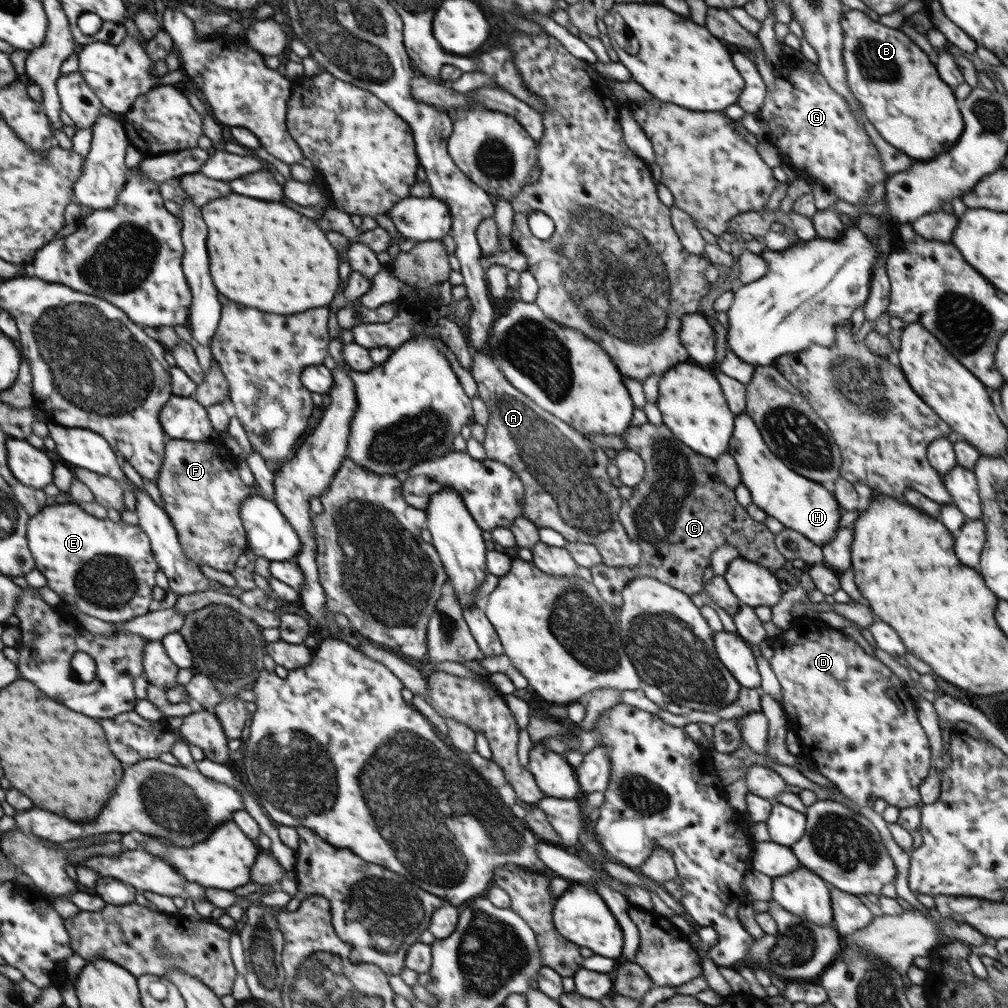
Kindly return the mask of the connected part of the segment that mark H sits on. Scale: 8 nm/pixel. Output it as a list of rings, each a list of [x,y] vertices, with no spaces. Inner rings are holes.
[[[746,413],[735,416],[733,435],[727,452],[737,462],[741,472],[741,484],[745,484],[750,491],[751,502],[764,510],[767,516],[773,516],[786,529],[799,532],[820,547],[836,538],[841,512],[833,492],[824,488],[822,483],[800,476],[800,473],[788,468],[784,461],[768,448],[760,429]]]

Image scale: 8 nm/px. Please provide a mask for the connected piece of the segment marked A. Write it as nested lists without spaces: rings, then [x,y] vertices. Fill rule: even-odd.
[[[475,350],[471,355],[473,365],[471,373],[477,382],[477,396],[488,407],[489,419],[485,425],[486,436],[483,447],[487,458],[497,460],[512,469],[525,488],[522,516],[533,522],[538,528],[551,528],[560,533],[567,541],[593,544],[601,554],[606,566],[639,566],[643,554],[640,545],[634,542],[620,522],[619,512],[623,499],[618,488],[612,485],[608,470],[611,460],[602,445],[594,444],[582,433],[564,424],[552,413],[545,412],[530,400],[528,396],[512,386],[503,372],[494,365],[493,358],[484,351]]]

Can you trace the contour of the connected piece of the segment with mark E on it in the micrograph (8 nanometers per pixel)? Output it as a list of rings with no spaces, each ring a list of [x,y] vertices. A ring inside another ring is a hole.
[[[76,502],[56,503],[56,506],[48,506],[44,512],[32,516],[32,528],[27,528],[27,543],[32,544],[35,568],[47,578],[47,585],[80,613],[114,624],[123,624],[148,613],[152,588],[156,586],[154,576],[161,568],[151,548],[151,539],[140,526],[122,519],[114,522],[109,518],[96,518]]]

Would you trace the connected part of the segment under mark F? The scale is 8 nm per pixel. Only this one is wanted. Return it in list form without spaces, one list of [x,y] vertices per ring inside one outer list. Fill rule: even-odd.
[[[168,438],[157,486],[164,501],[163,508],[179,533],[179,540],[187,557],[194,560],[201,568],[206,565],[231,573],[240,554],[244,554],[249,545],[246,544],[247,532],[244,532],[242,504],[250,497],[250,488],[238,476],[236,462],[232,456],[228,456],[228,451],[228,448],[216,441],[192,442]]]

